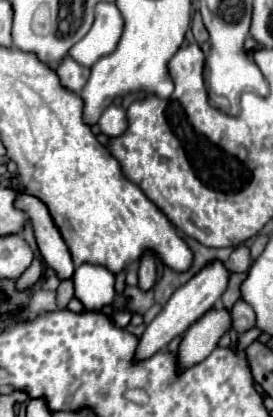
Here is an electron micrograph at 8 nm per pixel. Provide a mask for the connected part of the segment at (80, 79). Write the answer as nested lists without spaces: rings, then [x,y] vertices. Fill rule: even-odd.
[[[66,56],[60,64],[60,68],[56,70],[56,74],[60,74],[60,82],[64,82],[64,86],[68,86],[68,90],[72,90],[74,94],[78,94],[84,86],[84,82],[88,80],[90,68],[80,66],[76,60],[72,60],[70,56]]]

